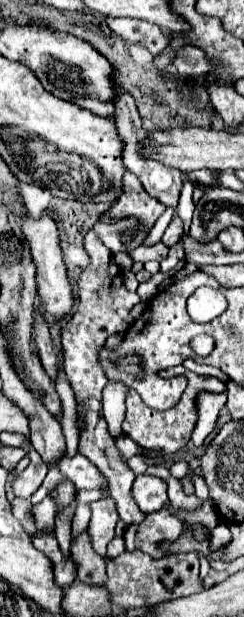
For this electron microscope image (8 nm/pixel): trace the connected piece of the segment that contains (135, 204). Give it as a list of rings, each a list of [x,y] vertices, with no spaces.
[[[127,171],[125,173],[125,191],[119,197],[119,201],[101,217],[101,221],[119,221],[123,217],[139,217],[139,221],[147,227],[153,227],[153,223],[159,219],[159,215],[165,211],[165,205],[159,205],[153,197],[147,197],[147,191],[143,189],[141,181]]]

